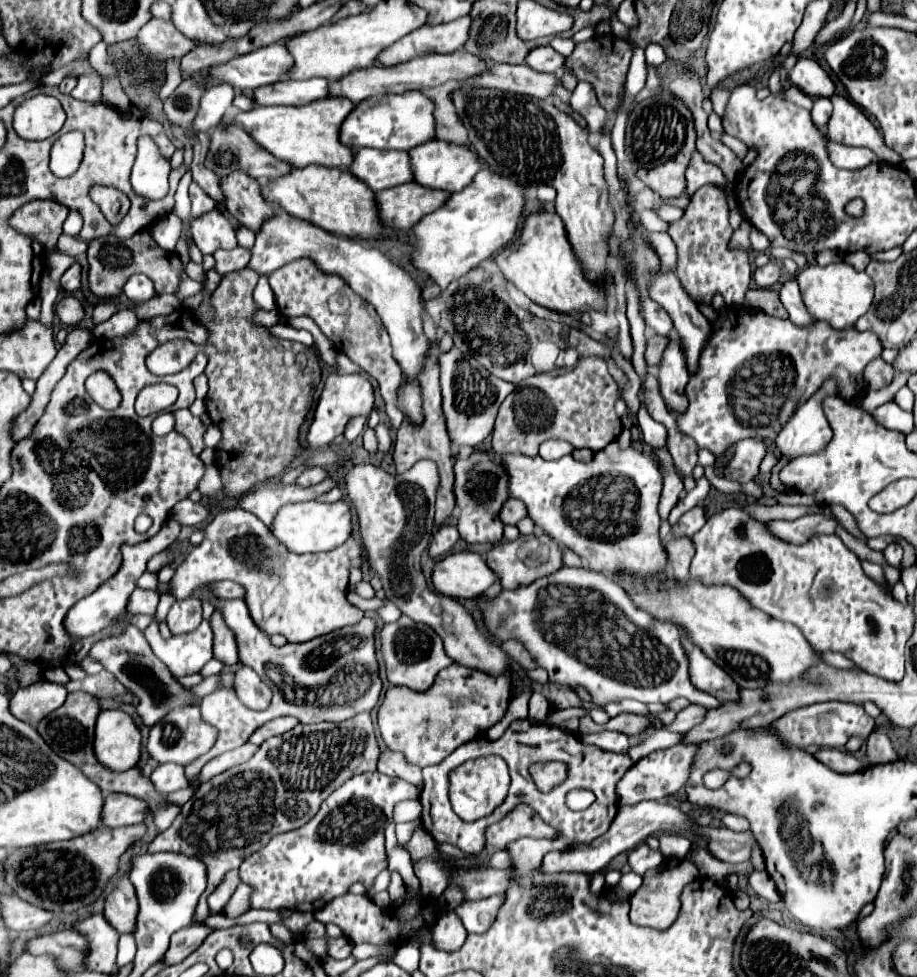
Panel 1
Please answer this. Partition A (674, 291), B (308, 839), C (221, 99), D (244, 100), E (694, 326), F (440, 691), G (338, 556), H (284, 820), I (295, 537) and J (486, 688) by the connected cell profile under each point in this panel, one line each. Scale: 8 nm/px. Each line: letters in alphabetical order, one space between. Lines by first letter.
A E
B
C
D
F J
G
H
I

